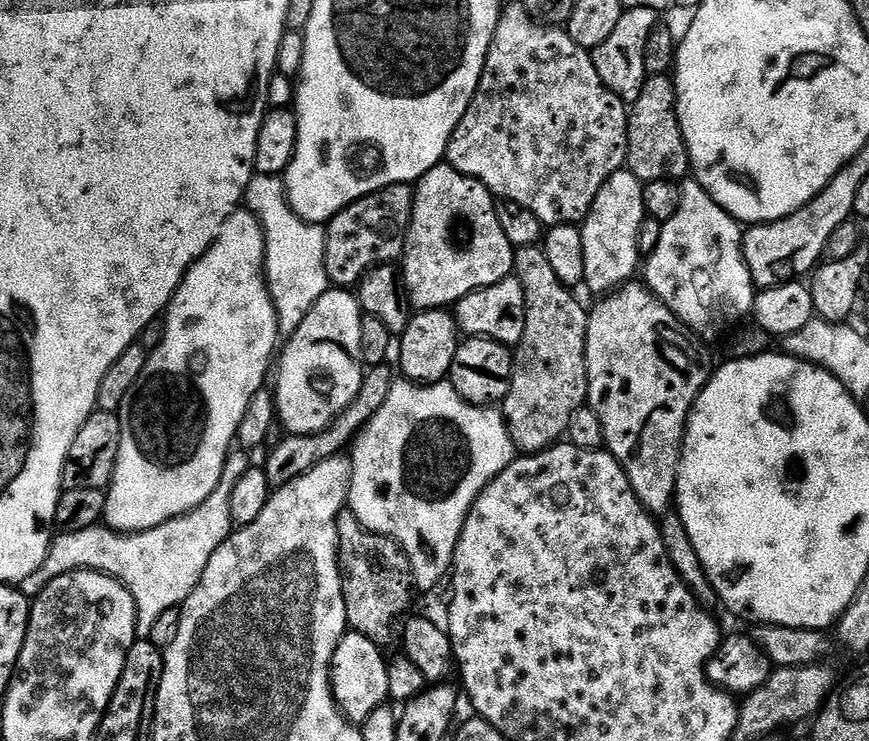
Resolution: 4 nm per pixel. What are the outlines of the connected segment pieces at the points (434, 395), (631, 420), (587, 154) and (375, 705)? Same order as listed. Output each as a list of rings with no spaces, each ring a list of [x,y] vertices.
[[[450,382],[438,384],[393,383],[390,394],[374,418],[351,445],[352,481],[347,507],[364,528],[389,536],[400,545],[412,568],[412,582],[428,592],[449,575],[452,555],[460,541],[468,511],[488,483],[517,459],[515,442],[508,433],[503,411],[496,406],[466,402]]]
[[[629,282],[615,292],[607,293],[601,299],[604,301],[588,313],[585,361],[588,363],[589,384],[586,404],[601,423],[603,447],[620,463],[641,504],[671,505],[676,495],[680,449],[684,447],[688,415],[692,413],[696,397],[708,383],[710,372],[700,365],[691,342],[687,340],[689,337],[681,331],[679,318],[654,295],[651,288],[636,283]]]
[[[505,3],[503,12],[498,18],[498,26],[494,30],[494,38],[490,42],[490,50],[486,54],[484,69],[478,82],[478,90],[448,143],[446,153],[447,163],[456,168],[462,174],[473,176],[478,182],[485,184],[493,197],[510,202],[518,202],[518,206],[526,206],[526,210],[532,210],[538,214],[538,218],[546,225],[553,224],[574,224],[583,225],[584,219],[588,216],[590,206],[602,190],[602,186],[612,177],[615,172],[621,171],[627,161],[628,142],[628,116],[629,109],[624,101],[619,100],[612,91],[598,78],[598,70],[594,70],[594,62],[589,49],[578,46],[563,27],[543,24],[533,19],[531,13],[524,8],[523,3]]]
[[[351,630],[344,634],[335,648],[331,662],[332,696],[344,716],[355,724],[362,724],[389,699],[390,668],[381,652],[379,645]]]

